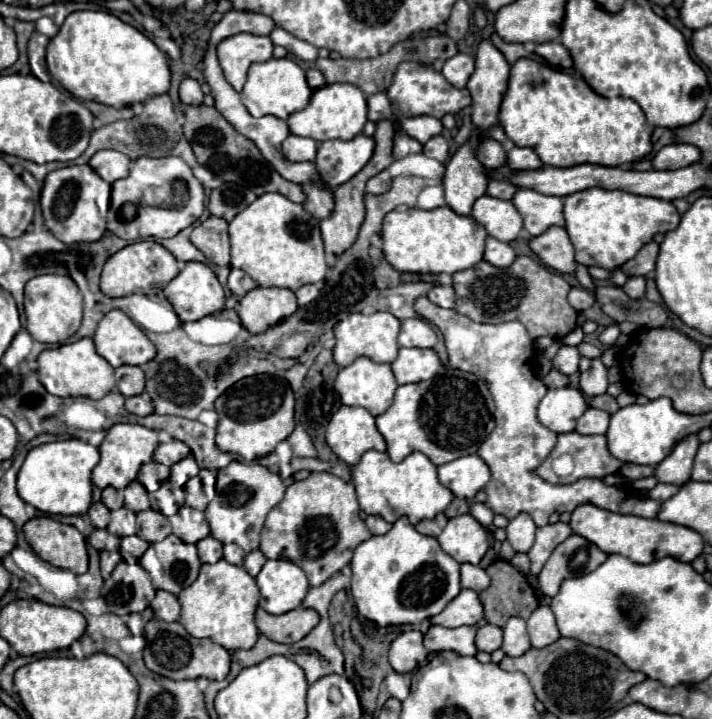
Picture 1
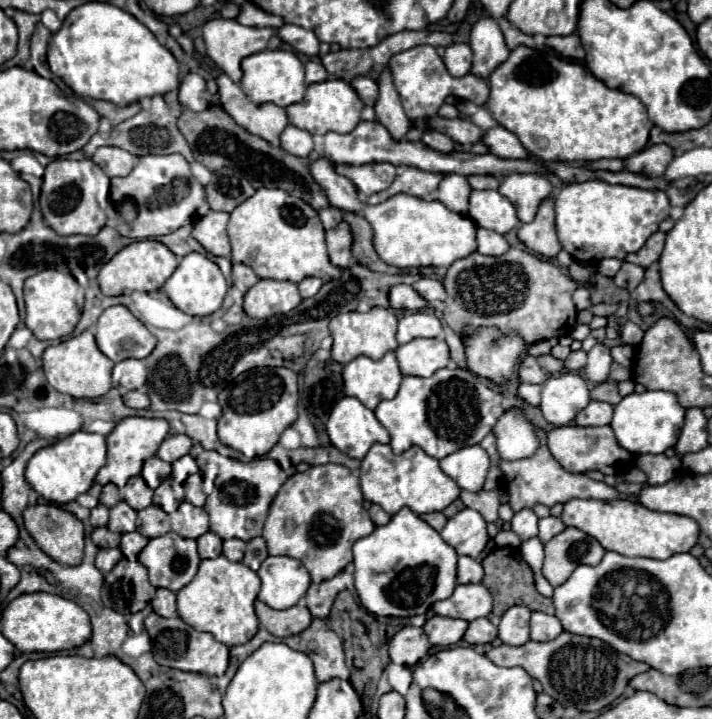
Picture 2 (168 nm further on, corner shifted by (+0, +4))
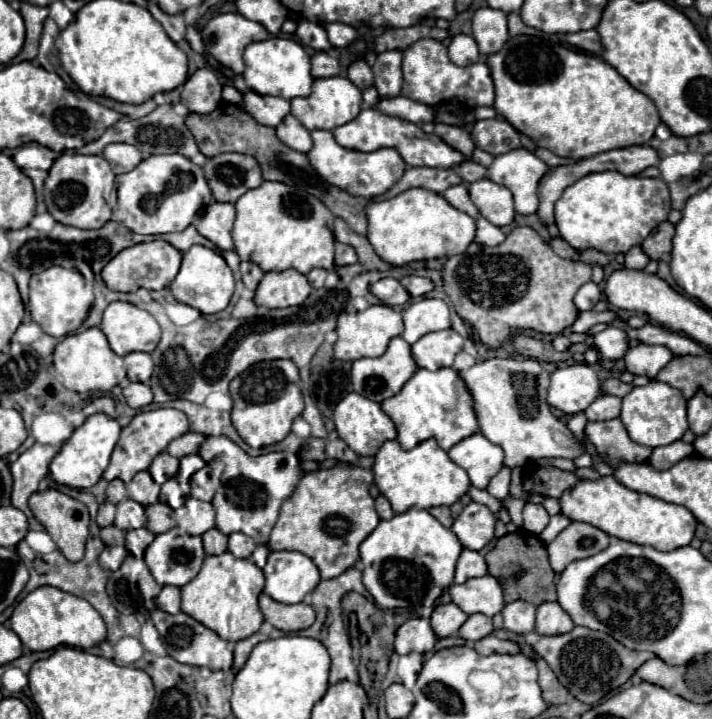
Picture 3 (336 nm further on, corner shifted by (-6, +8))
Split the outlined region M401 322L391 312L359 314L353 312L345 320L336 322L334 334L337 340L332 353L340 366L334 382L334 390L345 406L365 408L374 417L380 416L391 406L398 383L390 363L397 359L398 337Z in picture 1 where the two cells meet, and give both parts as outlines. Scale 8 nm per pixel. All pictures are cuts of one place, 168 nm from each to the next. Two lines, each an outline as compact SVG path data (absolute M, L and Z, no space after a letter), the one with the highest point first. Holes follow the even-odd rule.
M353 312L345 320L336 322L334 334L337 340L332 353L334 362L340 368L351 366L357 358L367 357L378 363L393 363L397 359L398 337L401 322L391 312L375 312L375 314L359 314Z
M357 358L351 366L339 369L334 382L334 390L345 406L365 408L374 417L380 416L391 406L398 383L390 363L373 362L370 358Z

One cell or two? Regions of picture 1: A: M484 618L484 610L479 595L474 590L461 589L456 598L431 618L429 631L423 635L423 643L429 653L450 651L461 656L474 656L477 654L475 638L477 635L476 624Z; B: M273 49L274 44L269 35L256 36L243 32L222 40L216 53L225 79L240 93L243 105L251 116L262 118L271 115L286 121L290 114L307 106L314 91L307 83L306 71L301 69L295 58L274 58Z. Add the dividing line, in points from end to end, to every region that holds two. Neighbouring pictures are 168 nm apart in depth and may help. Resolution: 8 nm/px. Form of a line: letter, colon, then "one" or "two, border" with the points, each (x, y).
A: two, border (431, 625), (437, 624), (444, 627), (457, 627), (466, 624), (475, 625)
B: two, border (273, 58), (255, 62), (248, 68), (241, 92)

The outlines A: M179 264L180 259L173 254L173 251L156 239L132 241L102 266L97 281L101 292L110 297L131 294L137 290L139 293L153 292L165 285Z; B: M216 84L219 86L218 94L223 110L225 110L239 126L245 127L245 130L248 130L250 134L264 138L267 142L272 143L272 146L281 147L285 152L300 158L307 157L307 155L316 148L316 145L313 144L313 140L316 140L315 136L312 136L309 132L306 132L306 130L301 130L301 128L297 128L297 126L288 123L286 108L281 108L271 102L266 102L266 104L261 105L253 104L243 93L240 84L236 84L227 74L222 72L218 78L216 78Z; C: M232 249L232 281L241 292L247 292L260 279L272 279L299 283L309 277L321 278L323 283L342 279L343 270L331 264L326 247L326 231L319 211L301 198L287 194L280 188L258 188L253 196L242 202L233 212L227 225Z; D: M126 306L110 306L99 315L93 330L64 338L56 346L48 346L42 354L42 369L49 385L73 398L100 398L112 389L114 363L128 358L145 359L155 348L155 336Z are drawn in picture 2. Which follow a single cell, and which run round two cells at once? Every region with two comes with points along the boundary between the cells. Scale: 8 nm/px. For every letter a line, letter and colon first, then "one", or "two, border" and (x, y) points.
A: one
B: two, border (288, 123), (279, 134), (280, 146)
C: two, border (232, 263), (242, 262), (246, 264), (260, 278)
D: two, border (93, 330), (96, 346), (113, 363)

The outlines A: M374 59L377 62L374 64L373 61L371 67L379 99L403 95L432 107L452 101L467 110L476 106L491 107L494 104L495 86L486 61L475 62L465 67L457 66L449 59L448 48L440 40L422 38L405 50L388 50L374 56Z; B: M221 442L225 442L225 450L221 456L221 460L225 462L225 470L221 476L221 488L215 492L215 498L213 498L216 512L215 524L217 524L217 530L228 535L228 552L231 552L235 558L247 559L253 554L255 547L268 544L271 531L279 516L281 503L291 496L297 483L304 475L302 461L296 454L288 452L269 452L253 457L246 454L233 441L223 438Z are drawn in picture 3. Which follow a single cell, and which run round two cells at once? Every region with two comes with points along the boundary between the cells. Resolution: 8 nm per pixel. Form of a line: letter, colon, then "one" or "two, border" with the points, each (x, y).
A: two, border (402, 51), (401, 69), (403, 83), (400, 89), (401, 94)
B: two, border (228, 535), (234, 531), (240, 531), (258, 544)

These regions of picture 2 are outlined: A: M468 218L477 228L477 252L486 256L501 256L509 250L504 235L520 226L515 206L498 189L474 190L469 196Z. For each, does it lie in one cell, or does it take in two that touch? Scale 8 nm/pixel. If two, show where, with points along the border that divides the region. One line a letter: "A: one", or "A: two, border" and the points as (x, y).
A: two, border (478, 227), (492, 229), (503, 235)

